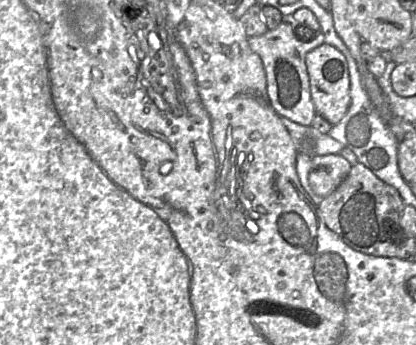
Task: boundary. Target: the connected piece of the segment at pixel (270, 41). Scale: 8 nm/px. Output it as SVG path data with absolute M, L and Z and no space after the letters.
M290 19L283 20L274 29L268 29L263 35L249 37L250 48L260 57L266 75L266 89L270 103L279 116L286 117L301 125L310 126L316 114L311 93L309 77L306 69L305 56L308 52L324 43L324 36L320 31L315 31L314 36L309 41L301 41L293 31Z

